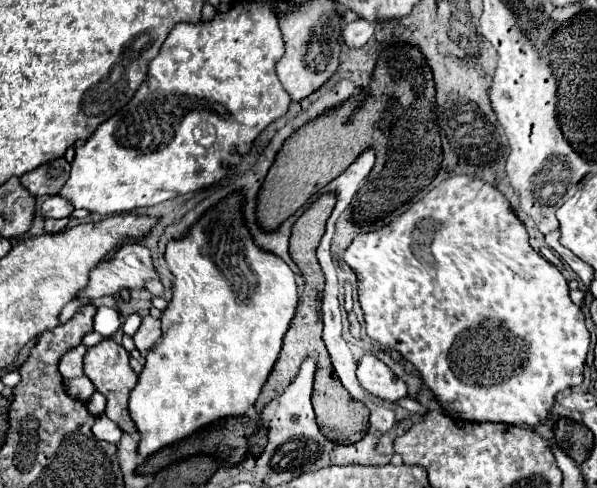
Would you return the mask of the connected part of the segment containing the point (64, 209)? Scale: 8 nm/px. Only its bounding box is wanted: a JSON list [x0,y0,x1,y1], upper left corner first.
[42,196,72,218]

